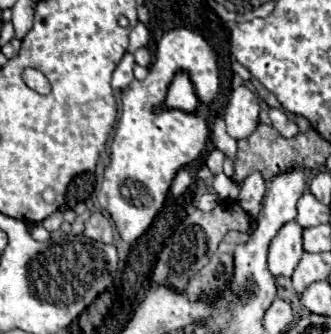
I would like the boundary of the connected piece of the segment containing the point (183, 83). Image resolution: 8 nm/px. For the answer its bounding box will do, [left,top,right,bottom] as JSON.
[163,73,200,113]

